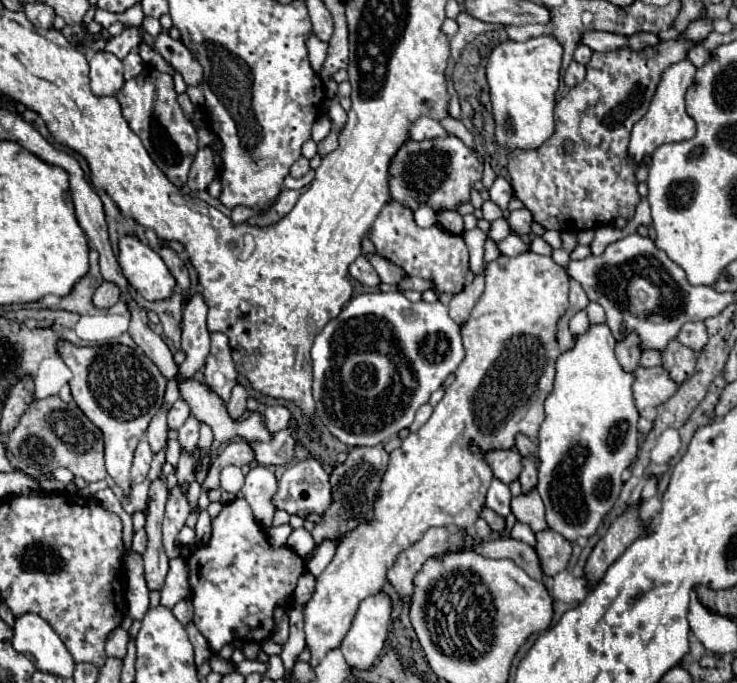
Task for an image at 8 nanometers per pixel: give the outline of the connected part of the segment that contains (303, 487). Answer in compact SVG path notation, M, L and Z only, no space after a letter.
M316 459L290 465L278 481L278 491L272 497L272 505L290 515L322 515L330 507L328 473Z

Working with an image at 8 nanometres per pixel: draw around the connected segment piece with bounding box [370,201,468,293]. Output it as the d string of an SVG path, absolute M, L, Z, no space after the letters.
M388 203L370 229L370 239L376 245L378 253L388 261L402 267L408 275L418 275L424 279L432 279L436 289L442 293L458 293L464 287L464 277L468 273L468 249L460 235L446 233L438 227L422 229L416 225L410 209Z

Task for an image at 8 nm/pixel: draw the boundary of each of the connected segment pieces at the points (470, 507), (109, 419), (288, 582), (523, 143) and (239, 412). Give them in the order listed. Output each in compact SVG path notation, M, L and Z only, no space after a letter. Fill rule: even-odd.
M526 251L516 257L502 255L488 263L484 277L486 289L474 305L468 321L462 325L462 345L466 355L456 369L454 383L448 385L442 401L434 407L432 417L390 453L390 465L382 477L380 493L374 503L374 521L370 521L370 525L358 525L354 533L348 533L338 545L330 565L316 577L314 595L304 607L304 633L306 647L310 649L310 667L316 667L328 651L340 647L352 627L360 601L380 593L386 583L386 569L390 569L390 561L394 561L406 545L418 541L430 527L474 527L484 507L490 481L494 479L484 453L512 449L516 435L520 433L532 439L536 437L544 417L544 399L552 393L556 361L560 357L556 331L560 317L568 309L568 275L552 261L552 257ZM470 445L478 447L478 451L470 451Z
M58 341L58 351L64 363L74 373L70 387L76 405L102 431L108 475L122 489L124 497L128 497L132 485L130 467L134 449L144 437L150 419L162 407L166 377L144 353L138 353L126 345L74 347L68 341Z
M234 499L232 503L224 505L222 513L212 521L212 537L206 545L198 547L188 557L190 569L190 591L194 601L194 625L200 629L212 653L220 653L224 645L234 641L264 641L272 635L274 627L274 609L278 605L288 605L294 593L298 577L304 573L304 561L288 547L274 549L268 543L266 533L262 531L260 523L254 519L250 505L246 499Z
M552 35L528 39L526 43L506 41L494 47L486 65L492 115L496 121L496 143L506 151L538 149L554 135L554 105L560 85L562 47Z
M236 385L234 389L232 389L232 397L230 397L230 401L226 403L226 409L228 409L228 415L236 421L236 419L240 419L244 413L246 413L246 389L242 387L242 385Z

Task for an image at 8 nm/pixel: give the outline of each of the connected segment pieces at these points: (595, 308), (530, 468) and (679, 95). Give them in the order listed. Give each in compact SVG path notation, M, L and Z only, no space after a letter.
M589 302L585 311L588 315L591 325L601 324L606 322L605 311L599 303Z
M524 457L522 459L524 467L522 467L522 473L520 473L520 483L522 483L522 493L530 493L536 483L538 483L538 471L536 471L536 465L534 461L530 461L530 457Z
M688 59L670 65L662 73L660 83L656 87L656 93L652 97L652 103L650 103L646 115L632 129L632 137L630 137L630 157L634 157L636 163L642 165L644 155L652 155L654 149L658 145L662 145L662 143L676 143L676 141L692 139L694 137L696 123L686 113L686 91L694 85L694 75L696 75L696 67Z

